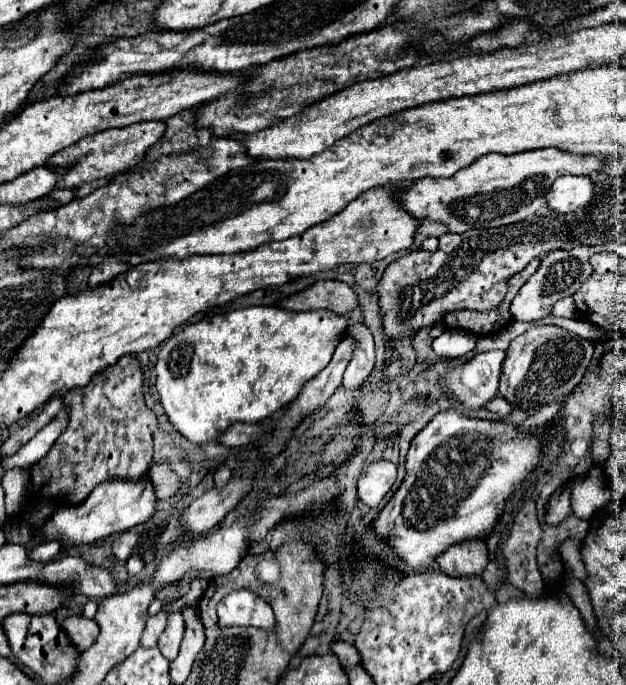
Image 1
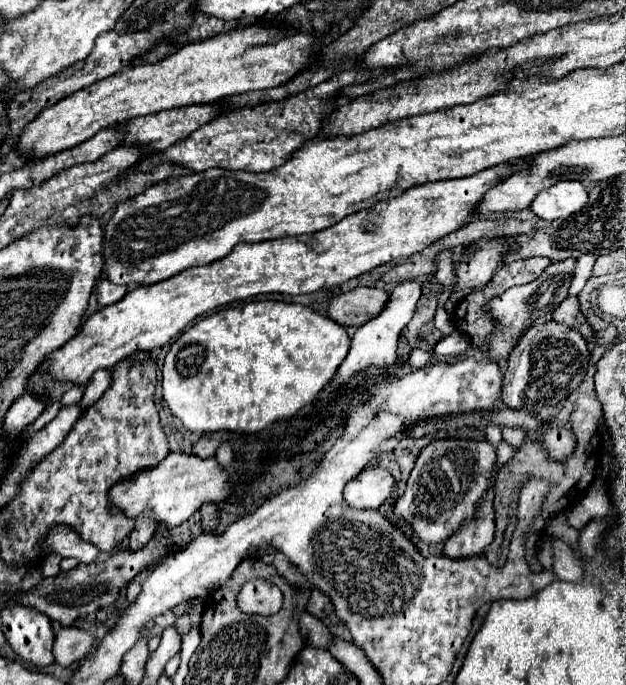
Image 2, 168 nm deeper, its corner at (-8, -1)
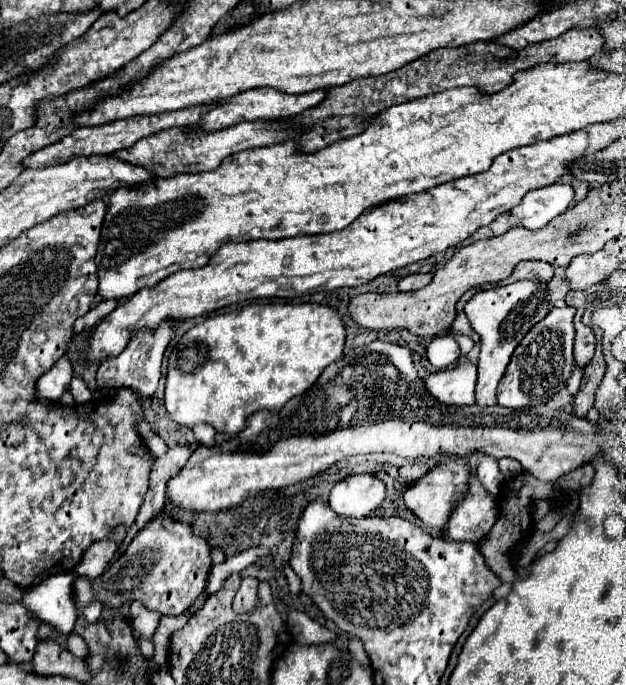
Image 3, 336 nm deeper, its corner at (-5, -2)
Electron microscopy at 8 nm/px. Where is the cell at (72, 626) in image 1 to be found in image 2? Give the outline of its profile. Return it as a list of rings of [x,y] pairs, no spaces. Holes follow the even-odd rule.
[[[61,627],[53,641],[53,657],[61,667],[71,667],[79,663],[89,647],[93,645],[93,635],[77,627]]]

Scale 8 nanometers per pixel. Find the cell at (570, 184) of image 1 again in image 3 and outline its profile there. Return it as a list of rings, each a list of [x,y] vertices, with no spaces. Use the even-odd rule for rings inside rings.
[[[550,184],[526,194],[514,210],[512,216],[520,220],[520,226],[528,230],[544,228],[550,220],[564,214],[574,204],[574,190],[570,184]]]

